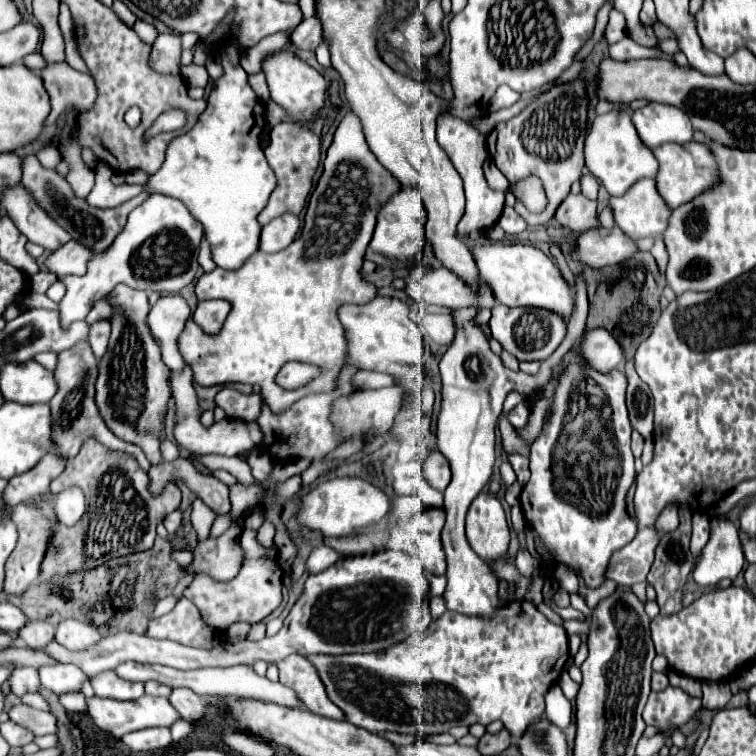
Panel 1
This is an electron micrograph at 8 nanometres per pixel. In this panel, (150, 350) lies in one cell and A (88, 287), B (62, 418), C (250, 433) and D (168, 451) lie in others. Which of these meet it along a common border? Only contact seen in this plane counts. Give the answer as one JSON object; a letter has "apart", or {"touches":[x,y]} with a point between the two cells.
{"A":{"touches":[130,286]},"B":{"touches":[105,422]},"C":{"touches":[170,387]},"D":{"touches":[160,447]}}

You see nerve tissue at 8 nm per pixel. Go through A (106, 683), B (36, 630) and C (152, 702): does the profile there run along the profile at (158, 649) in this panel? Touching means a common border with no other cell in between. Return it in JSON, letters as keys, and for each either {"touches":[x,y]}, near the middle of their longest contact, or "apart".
{"A":{"touches":[102,671]},"B":{"touches":[47,644]},"C":"apart"}

